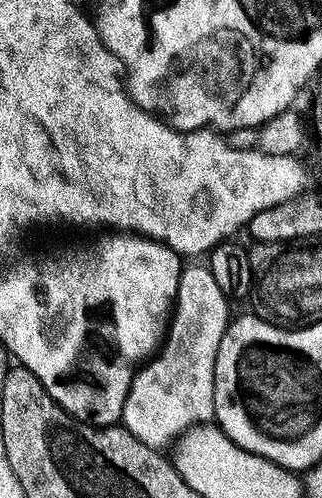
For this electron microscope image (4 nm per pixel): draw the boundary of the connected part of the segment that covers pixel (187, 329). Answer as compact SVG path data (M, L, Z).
M205 264L190 265L183 268L178 284L178 298L174 300L174 308L168 326L168 332L157 352L134 374L134 382L130 384L128 395L124 399L121 426L127 429L140 443L150 449L159 451L173 446L182 434L196 425L204 425L214 421L214 368L216 367L216 351L220 351L220 339L226 333L226 327L232 320L231 302L220 291L216 279L212 279L212 271Z

